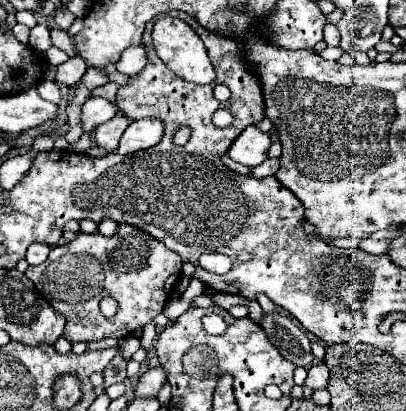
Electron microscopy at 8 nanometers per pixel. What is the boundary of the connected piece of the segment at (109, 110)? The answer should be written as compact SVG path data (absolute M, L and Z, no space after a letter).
M89 97L83 103L81 109L81 127L86 133L91 133L95 127L99 127L101 123L109 121L115 117L115 105L103 97Z

